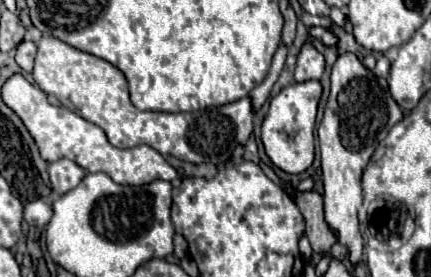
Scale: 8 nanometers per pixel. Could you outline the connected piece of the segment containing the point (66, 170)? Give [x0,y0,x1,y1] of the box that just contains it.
[49,158,85,194]

